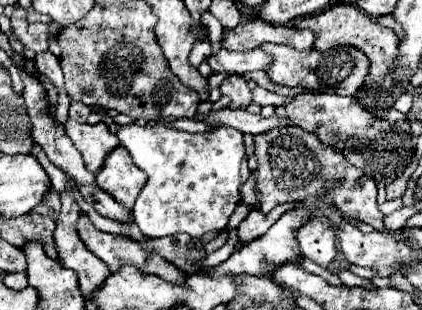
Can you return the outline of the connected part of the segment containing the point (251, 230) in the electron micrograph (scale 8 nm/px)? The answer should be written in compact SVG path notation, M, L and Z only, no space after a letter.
M281 204L281 206L273 208L273 212L269 212L269 214L263 214L257 208L251 210L249 216L245 218L245 222L241 222L237 228L239 242L249 244L253 238L263 236L273 226L273 222L277 222L285 212L289 212L289 208L293 208L293 204Z

